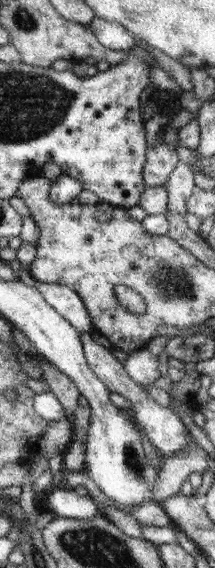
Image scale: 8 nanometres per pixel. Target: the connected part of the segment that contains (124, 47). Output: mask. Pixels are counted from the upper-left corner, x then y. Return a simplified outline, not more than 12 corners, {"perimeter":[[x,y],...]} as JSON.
{"perimeter":[[95,16],[90,29],[103,47],[129,51],[133,35],[120,23]]}

